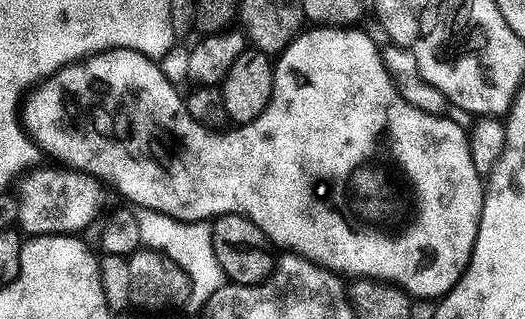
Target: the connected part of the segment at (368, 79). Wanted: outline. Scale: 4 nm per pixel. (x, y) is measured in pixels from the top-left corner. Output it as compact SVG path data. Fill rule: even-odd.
M356 26L305 27L275 57L272 93L266 110L262 110L262 114L258 114L258 118L248 124L229 127L229 132L213 130L209 125L199 124L190 118L190 110L186 110L181 89L162 74L159 63L153 57L143 56L129 48L96 52L87 60L77 60L74 64L60 68L27 95L22 104L22 123L45 157L53 156L57 165L74 172L84 172L100 181L101 185L112 183L129 200L125 201L137 209L149 208L175 220L189 222L208 222L218 216L244 216L254 222L262 234L266 234L269 244L277 249L284 248L280 250L285 253L304 256L310 262L321 264L323 268L348 278L387 280L413 298L442 298L460 281L472 257L478 222L482 218L485 181L482 173L474 170L474 158L468 145L469 133L465 127L448 120L447 115L430 116L410 106L410 102L398 94L378 44L376 48L375 42L358 29Z

